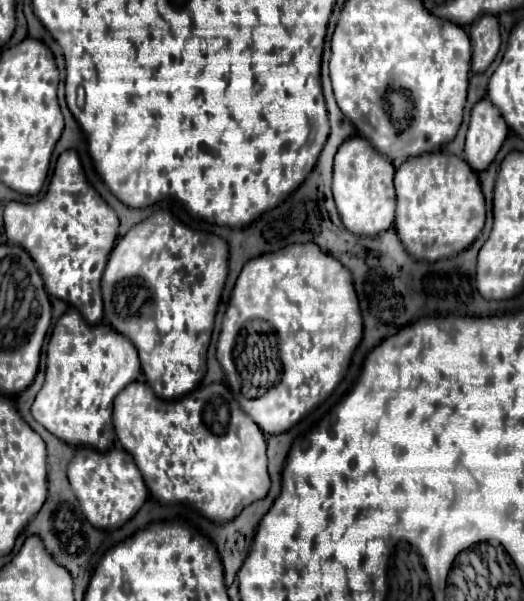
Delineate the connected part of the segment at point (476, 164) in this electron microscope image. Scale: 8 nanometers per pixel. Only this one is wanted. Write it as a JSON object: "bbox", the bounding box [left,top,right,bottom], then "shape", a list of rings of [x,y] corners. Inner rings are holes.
{"bbox":[464,98,508,172],"shape":[[[488,98],[476,102],[476,106],[472,108],[470,126],[466,134],[466,148],[464,148],[466,162],[476,172],[486,170],[490,162],[496,158],[506,134],[508,126],[500,110],[496,110],[496,106],[492,106]]]}

